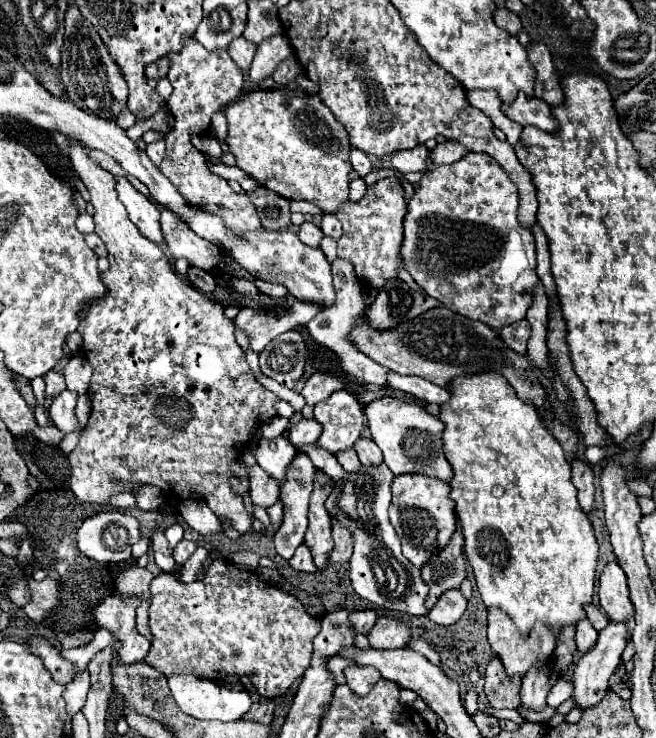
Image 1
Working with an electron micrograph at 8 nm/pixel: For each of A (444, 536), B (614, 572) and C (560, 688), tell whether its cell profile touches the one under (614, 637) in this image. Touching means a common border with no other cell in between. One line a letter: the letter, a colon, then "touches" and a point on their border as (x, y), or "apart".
A: apart
B: touches (617, 620)
C: touches (573, 687)

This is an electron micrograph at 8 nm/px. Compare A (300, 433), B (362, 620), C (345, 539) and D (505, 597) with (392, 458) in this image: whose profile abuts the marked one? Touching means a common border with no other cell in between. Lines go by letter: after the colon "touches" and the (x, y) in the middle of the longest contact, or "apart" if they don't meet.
A: apart
B: apart
C: apart
D: touches (444, 448)

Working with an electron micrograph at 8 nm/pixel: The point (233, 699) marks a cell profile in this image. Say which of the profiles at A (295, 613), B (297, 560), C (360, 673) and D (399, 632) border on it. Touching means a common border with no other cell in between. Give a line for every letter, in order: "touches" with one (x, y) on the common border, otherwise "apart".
A: touches (194, 675)
B: apart
C: apart
D: apart

